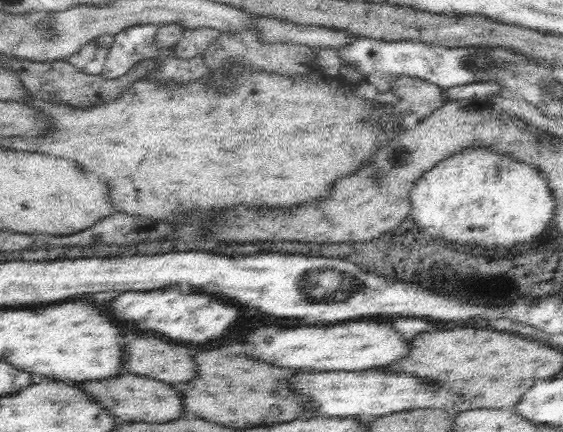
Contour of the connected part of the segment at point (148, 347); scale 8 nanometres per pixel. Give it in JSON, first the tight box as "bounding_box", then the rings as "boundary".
{"bounding_box":[122,337,196,383],"boundary":[[[142,337],[126,343],[122,351],[122,369],[132,375],[158,379],[160,383],[186,383],[192,375],[196,375],[186,347],[180,345]]]}

